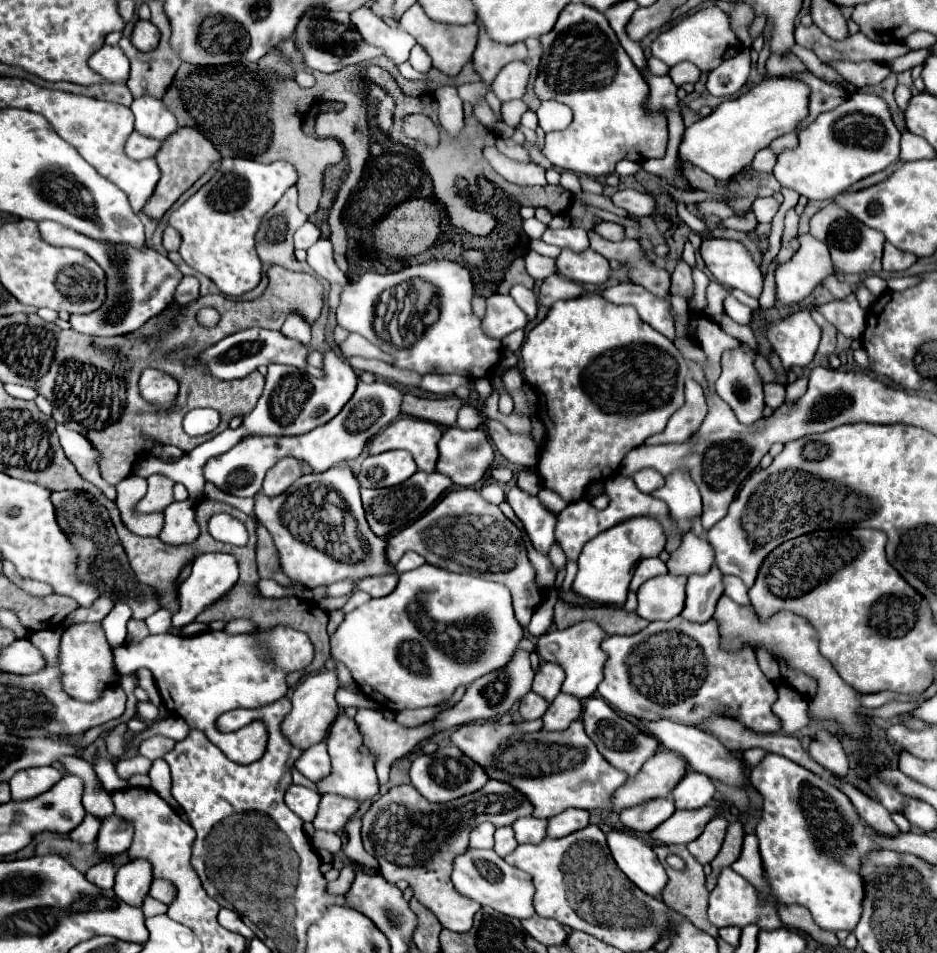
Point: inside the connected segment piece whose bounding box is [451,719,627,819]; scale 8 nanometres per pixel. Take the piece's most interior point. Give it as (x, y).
(563, 769)

